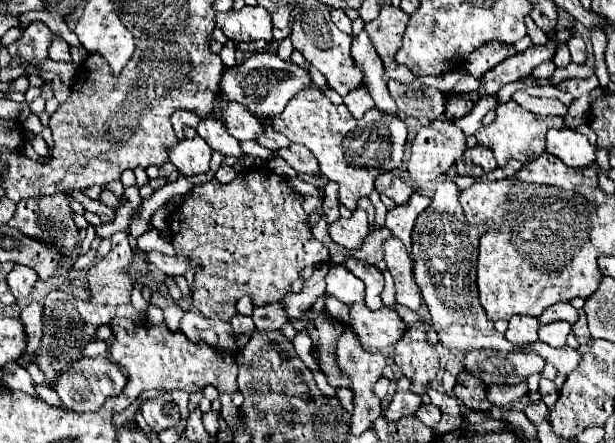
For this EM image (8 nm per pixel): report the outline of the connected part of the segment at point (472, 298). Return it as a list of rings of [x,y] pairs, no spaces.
[[[439,182],[435,196],[415,222],[413,228],[413,274],[421,290],[421,296],[429,308],[431,322],[435,332],[441,338],[441,344],[451,350],[469,352],[479,348],[495,348],[501,352],[513,352],[503,334],[497,334],[493,320],[487,318],[485,310],[479,304],[477,292],[477,248],[483,230],[465,220],[459,204],[459,188],[451,182]]]

